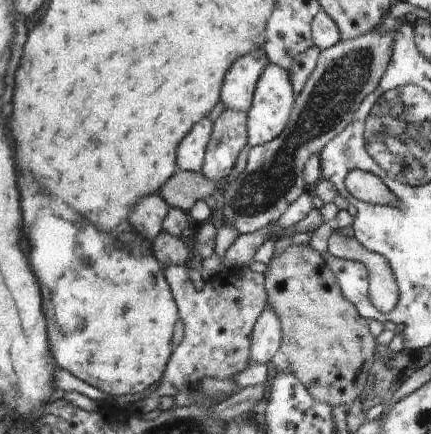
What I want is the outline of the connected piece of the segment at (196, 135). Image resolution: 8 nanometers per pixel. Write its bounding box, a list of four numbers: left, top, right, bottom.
[177,118,212,173]

